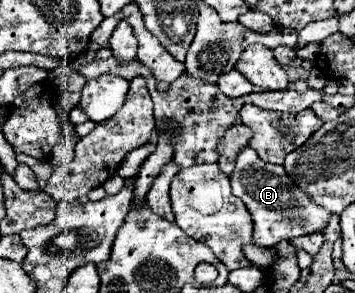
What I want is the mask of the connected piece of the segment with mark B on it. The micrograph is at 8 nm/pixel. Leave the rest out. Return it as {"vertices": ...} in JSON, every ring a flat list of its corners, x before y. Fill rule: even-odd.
{"vertices":[[243,148,237,156,235,172,231,176,233,194,243,200,247,210,253,216,253,244,261,248,277,246,283,240,293,240,295,236,323,232,327,220,333,216,331,212,323,210,319,204,307,196,307,192,299,190,299,186,287,176,283,166,275,166,263,162,251,148]]}

